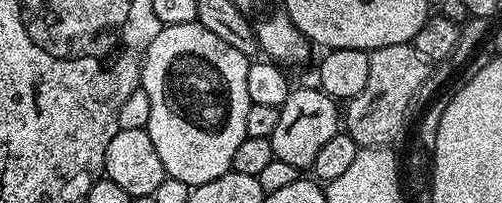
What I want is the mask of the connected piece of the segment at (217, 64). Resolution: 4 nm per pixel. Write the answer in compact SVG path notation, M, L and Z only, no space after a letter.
M196 21L160 28L144 56L142 87L146 95L150 95L147 131L167 176L182 179L182 183L195 187L230 172L234 151L238 151L238 143L246 137L246 111L252 104L250 95L246 95L249 64L249 58L242 51L230 47L230 43L222 43L214 31L206 31L206 27Z

